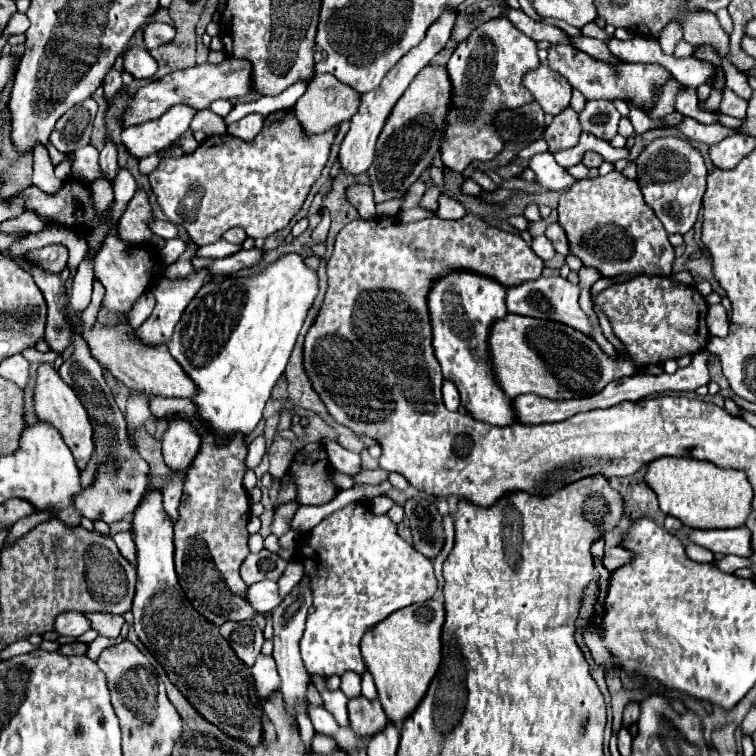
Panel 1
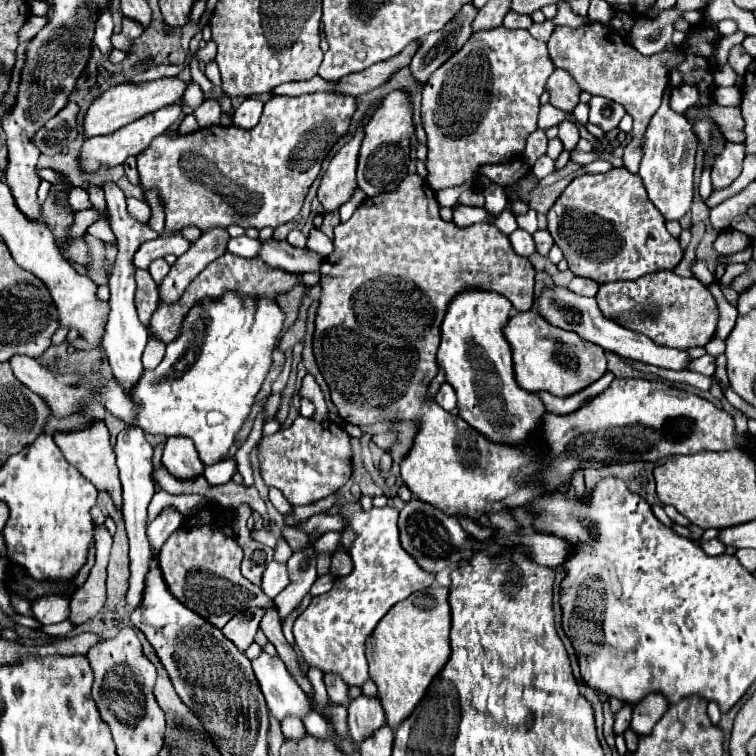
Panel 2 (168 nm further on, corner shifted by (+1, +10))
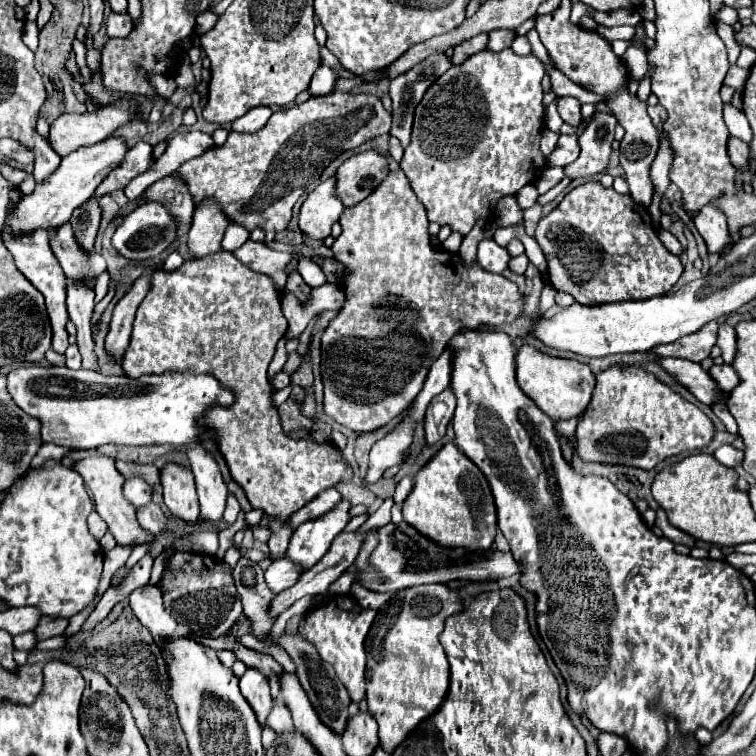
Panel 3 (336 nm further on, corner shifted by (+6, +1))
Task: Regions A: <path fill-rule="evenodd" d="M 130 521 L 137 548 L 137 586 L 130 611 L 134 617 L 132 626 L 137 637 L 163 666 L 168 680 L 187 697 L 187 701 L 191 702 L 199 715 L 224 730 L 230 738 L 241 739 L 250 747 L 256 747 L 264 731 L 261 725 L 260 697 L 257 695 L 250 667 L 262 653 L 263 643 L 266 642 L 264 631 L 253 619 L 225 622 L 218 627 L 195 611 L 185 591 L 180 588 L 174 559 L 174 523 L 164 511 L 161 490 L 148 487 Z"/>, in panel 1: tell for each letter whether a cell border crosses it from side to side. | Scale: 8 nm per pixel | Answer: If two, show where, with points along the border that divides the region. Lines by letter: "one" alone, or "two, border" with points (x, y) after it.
A: two, border (220, 627), (220, 635), (229, 644), (234, 653), (249, 667)

